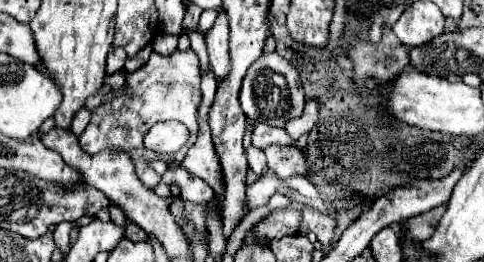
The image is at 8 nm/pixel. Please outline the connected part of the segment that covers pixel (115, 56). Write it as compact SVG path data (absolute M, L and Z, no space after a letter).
M112 46L110 52L108 52L108 60L106 60L106 72L108 72L108 74L120 72L120 70L124 68L124 62L126 62L126 52L124 52L124 48Z

